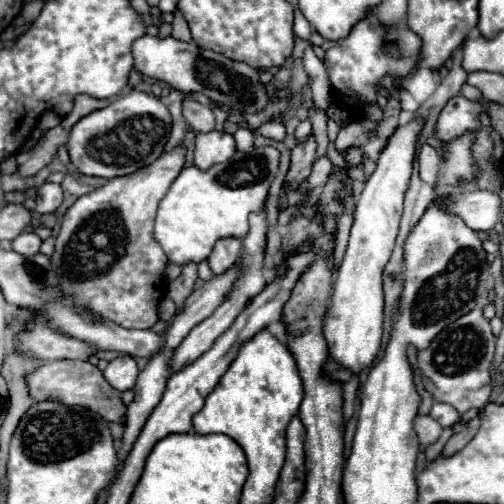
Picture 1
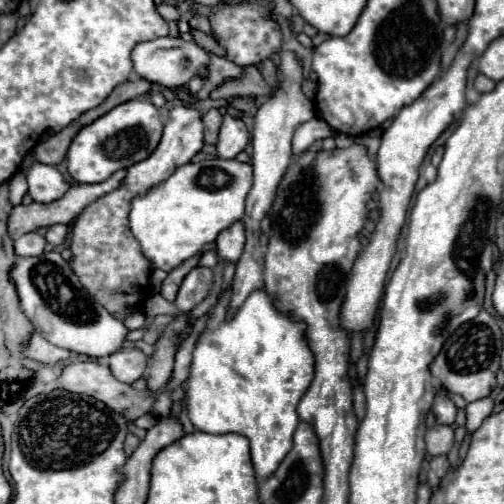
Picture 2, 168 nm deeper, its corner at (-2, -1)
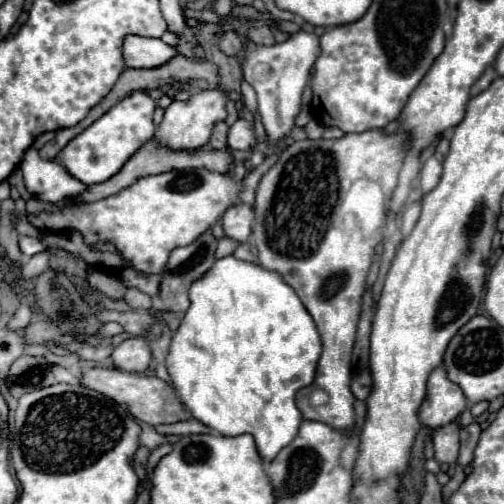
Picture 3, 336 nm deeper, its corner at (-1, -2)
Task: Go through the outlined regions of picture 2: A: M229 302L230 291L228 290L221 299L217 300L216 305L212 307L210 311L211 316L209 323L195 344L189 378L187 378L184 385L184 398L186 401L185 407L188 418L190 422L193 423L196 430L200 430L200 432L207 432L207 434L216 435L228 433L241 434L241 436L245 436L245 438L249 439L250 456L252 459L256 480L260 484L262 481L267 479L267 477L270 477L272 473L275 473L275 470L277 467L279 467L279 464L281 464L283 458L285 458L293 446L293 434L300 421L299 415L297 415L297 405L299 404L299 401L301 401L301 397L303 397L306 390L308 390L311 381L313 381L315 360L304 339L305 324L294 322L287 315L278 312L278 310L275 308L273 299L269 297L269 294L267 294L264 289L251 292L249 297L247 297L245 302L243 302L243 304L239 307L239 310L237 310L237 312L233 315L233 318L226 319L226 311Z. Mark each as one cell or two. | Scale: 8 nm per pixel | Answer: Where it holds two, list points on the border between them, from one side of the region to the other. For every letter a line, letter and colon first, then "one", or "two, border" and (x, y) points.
A: one

